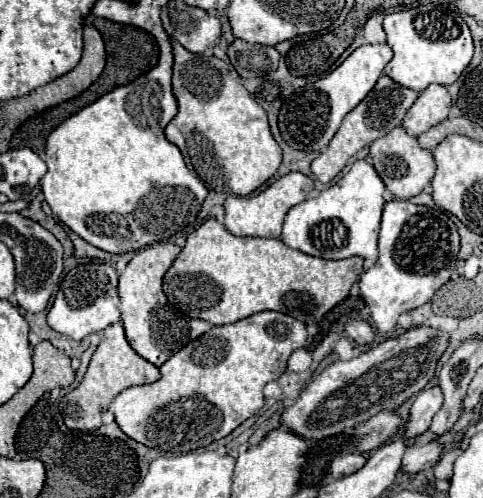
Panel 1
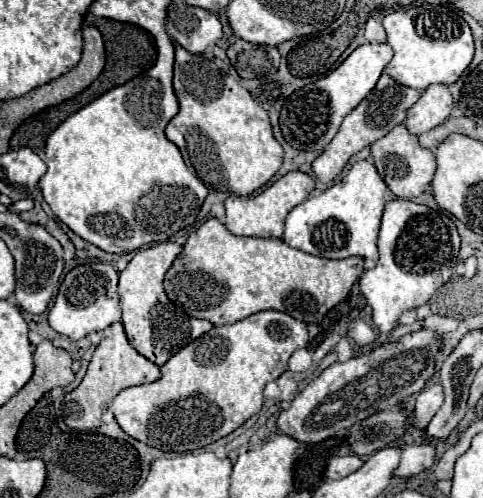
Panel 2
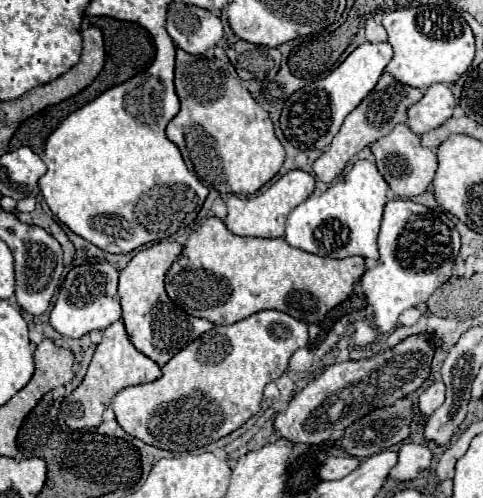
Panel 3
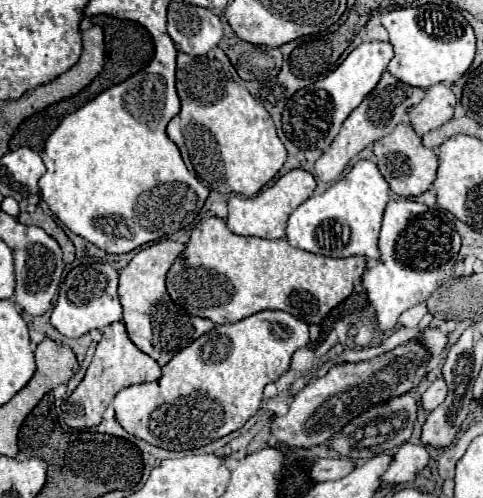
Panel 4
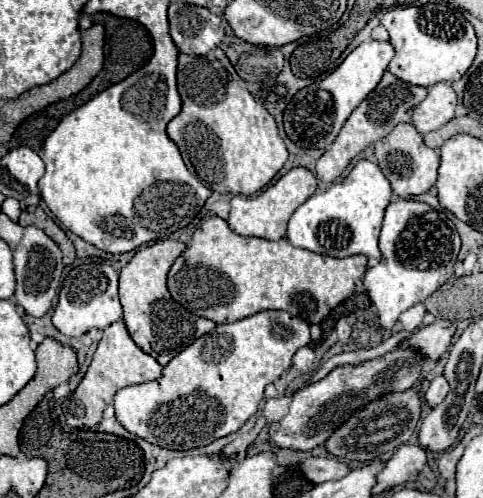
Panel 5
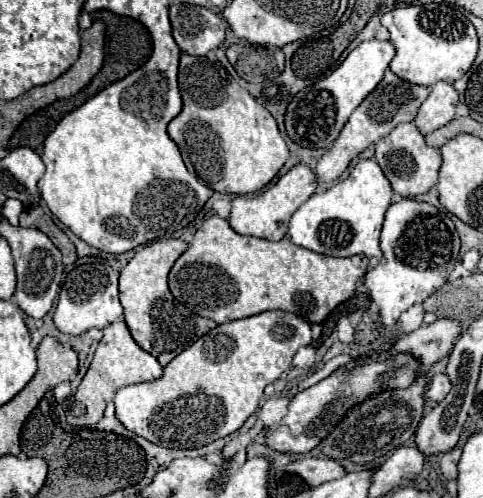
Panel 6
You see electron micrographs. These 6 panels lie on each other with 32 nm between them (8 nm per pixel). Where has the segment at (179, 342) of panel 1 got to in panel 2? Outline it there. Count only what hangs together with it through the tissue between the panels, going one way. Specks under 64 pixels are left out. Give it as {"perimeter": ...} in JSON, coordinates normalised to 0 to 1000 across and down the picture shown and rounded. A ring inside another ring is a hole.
{"perimeter":[[[335,486],[282,506],[269,522],[261,542],[248,546],[244,590],[248,590],[248,622],[253,622],[253,651],[265,675],[265,687],[290,707],[298,719],[335,735],[352,715],[377,703],[385,691],[402,687],[418,671],[427,671],[439,651],[431,643],[410,643],[385,635],[377,622],[360,618],[335,578],[340,550],[356,534],[360,518],[377,506],[377,498],[360,486]]]}

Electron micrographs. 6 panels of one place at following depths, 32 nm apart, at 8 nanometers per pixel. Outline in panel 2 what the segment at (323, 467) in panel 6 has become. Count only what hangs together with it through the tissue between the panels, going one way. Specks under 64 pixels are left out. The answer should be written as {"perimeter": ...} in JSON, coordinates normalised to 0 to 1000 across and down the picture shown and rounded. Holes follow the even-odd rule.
{"perimeter":[[[725,912],[725,916],[692,916],[679,924],[679,936],[675,936],[675,956],[696,964],[696,960],[712,960],[729,948],[737,948],[745,936],[754,932],[754,924],[737,912]]]}

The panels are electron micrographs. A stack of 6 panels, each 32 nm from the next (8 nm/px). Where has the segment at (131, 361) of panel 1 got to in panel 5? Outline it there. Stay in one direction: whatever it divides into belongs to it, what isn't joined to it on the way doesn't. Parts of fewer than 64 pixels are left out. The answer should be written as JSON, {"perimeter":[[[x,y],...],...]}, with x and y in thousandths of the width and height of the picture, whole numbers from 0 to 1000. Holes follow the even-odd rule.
{"perimeter":[[[244,643],[244,647],[228,651],[224,659],[215,659],[215,675],[203,687],[203,699],[195,707],[195,719],[186,727],[186,739],[182,739],[174,763],[133,803],[133,835],[137,835],[141,855],[149,855],[149,859],[195,859],[211,843],[215,819],[232,807],[236,791],[248,779],[327,763],[331,755],[335,755],[335,735],[311,711],[294,707],[277,691],[257,647]]]}

